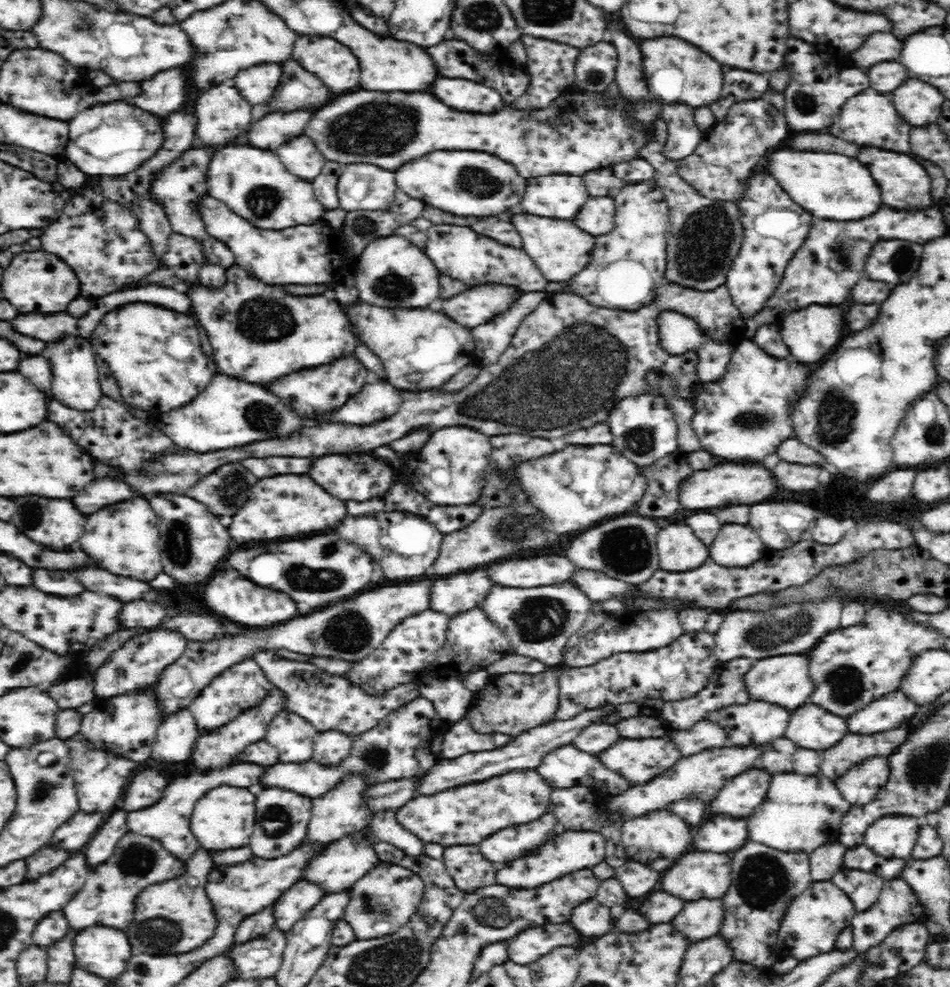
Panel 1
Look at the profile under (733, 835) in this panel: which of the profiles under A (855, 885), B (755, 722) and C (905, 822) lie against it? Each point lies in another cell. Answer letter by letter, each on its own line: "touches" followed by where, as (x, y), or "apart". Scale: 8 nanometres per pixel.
A: apart
B: apart
C: apart

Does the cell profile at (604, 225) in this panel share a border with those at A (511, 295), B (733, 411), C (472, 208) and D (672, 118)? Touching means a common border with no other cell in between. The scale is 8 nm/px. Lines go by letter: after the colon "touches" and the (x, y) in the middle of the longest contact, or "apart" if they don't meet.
A: apart
B: apart
C: apart
D: apart

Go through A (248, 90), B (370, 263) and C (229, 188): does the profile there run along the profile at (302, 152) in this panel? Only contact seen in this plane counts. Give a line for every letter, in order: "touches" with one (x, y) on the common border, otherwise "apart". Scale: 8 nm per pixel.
A: apart
B: apart
C: touches (289, 170)

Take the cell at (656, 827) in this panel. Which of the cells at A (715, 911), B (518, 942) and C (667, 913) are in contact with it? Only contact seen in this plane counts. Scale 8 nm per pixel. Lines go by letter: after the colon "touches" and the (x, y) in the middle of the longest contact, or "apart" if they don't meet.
A: apart
B: apart
C: apart

